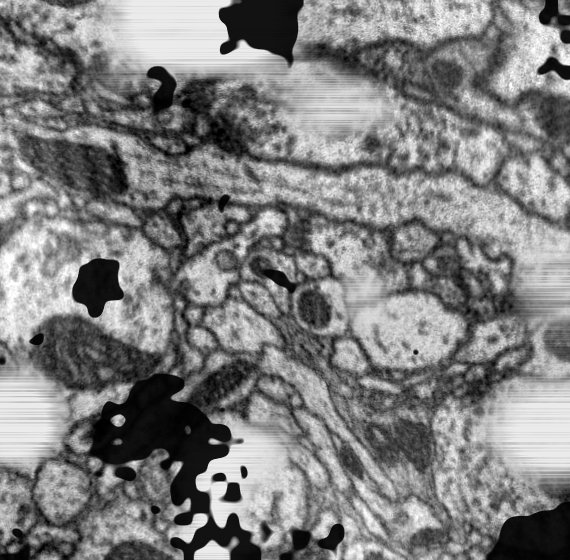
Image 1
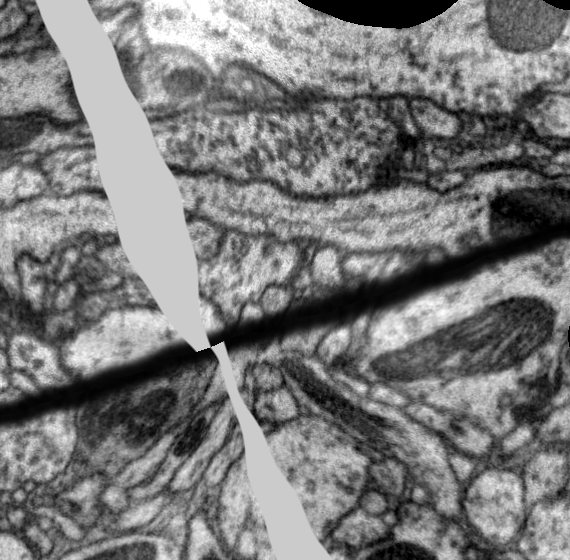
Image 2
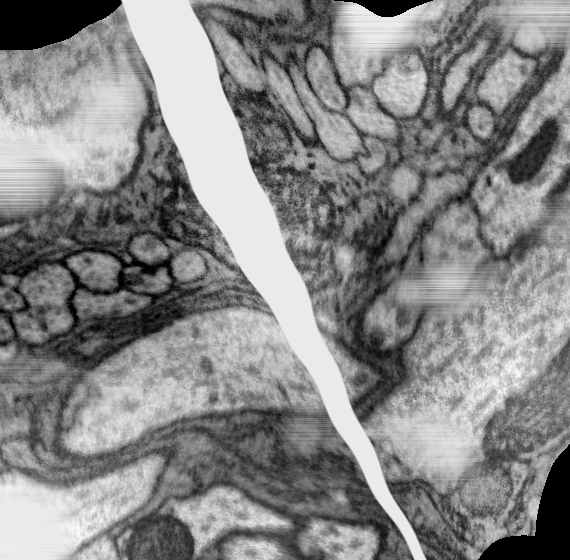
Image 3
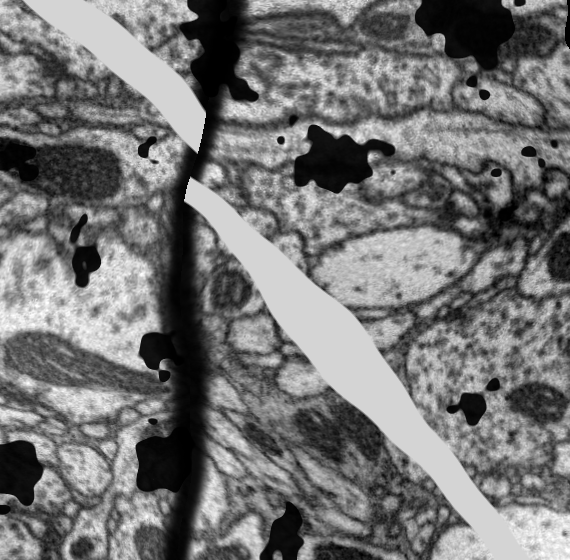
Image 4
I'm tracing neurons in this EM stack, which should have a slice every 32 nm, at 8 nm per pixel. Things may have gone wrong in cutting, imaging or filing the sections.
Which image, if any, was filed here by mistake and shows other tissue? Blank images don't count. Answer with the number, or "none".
3

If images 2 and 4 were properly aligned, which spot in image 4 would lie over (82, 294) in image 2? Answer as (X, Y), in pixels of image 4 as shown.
(450, 207)

